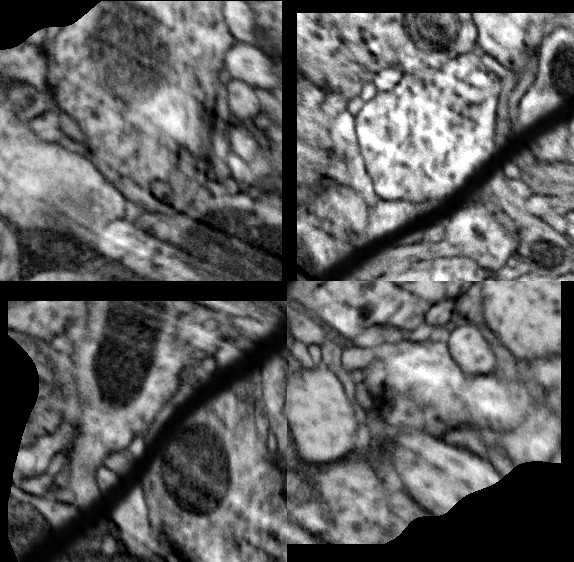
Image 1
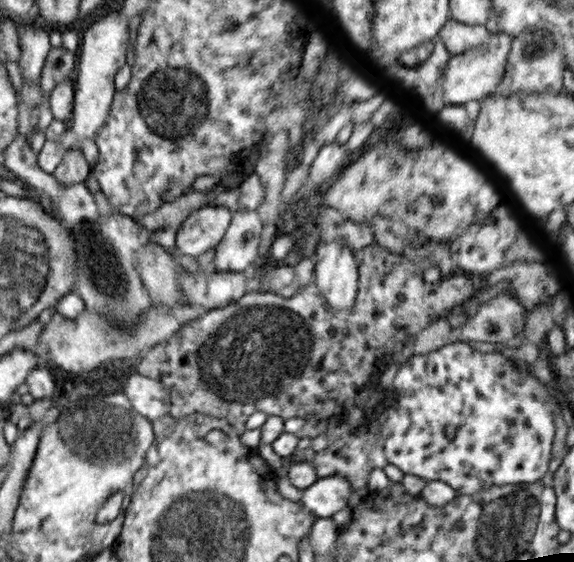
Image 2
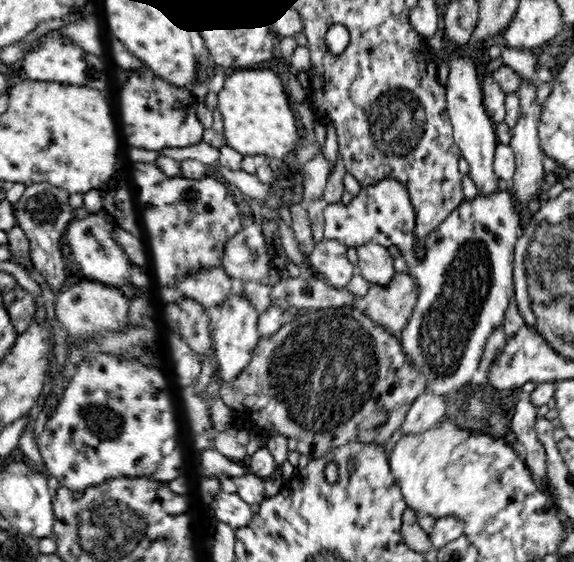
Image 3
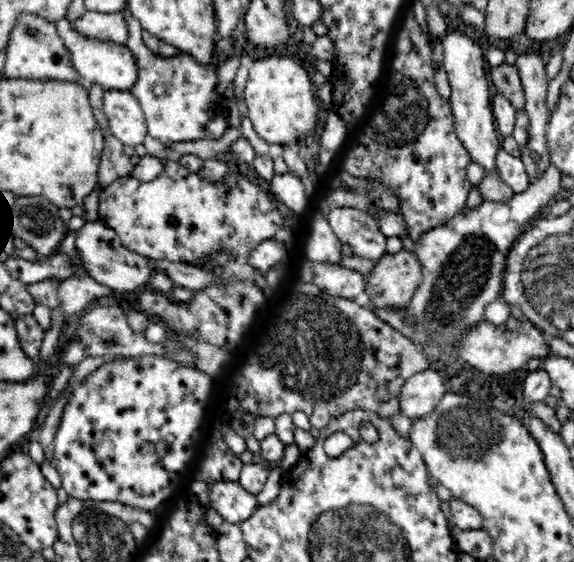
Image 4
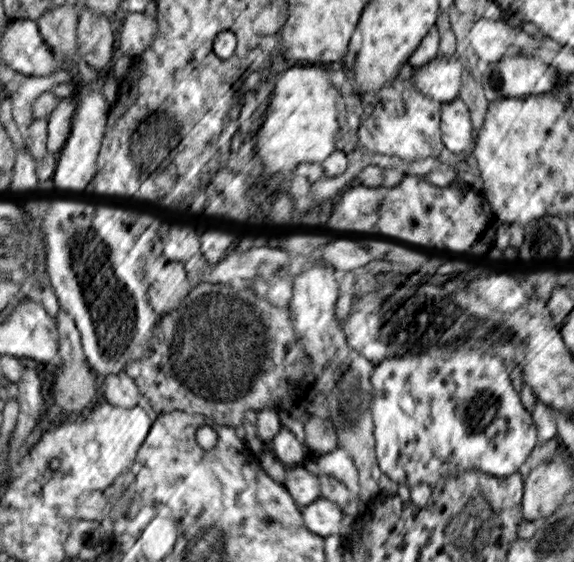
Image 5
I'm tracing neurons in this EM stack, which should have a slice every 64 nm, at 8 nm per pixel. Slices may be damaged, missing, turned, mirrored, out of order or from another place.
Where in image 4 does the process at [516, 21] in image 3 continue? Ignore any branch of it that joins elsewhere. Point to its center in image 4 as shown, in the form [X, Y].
[550, 16]

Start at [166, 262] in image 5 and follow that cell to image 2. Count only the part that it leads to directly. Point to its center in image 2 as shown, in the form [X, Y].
[158, 271]

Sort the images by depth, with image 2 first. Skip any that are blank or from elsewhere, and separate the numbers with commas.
2, 4, 1, 3, 5

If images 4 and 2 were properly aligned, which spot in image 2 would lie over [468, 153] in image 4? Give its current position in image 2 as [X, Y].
[97, 137]

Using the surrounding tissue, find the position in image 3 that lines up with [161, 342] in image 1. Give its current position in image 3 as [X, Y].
[434, 290]

